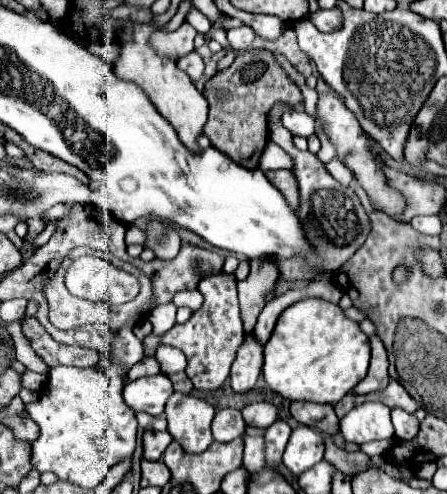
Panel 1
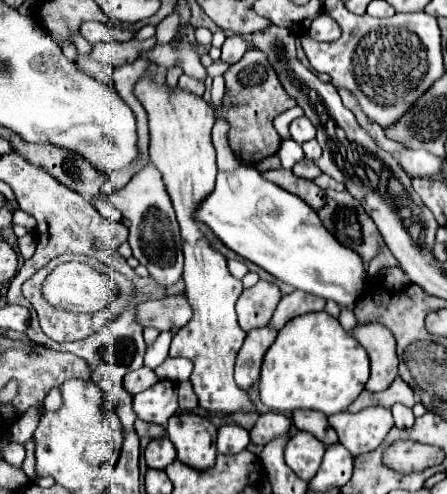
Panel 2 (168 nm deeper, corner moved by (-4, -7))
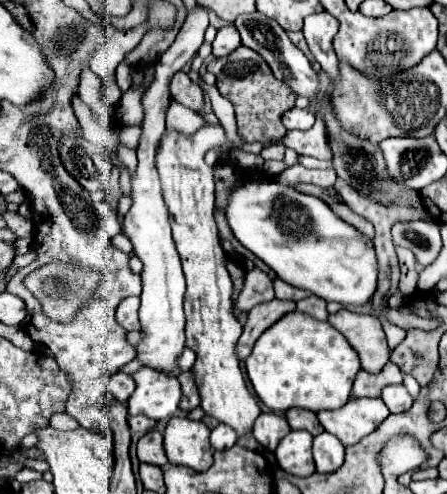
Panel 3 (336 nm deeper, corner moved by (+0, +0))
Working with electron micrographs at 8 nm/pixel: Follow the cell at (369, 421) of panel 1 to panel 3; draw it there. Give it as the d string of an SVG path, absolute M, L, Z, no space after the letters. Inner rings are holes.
M351 397L341 409L319 411L317 419L327 433L335 435L345 447L355 445L361 437L375 431L389 415L381 399Z

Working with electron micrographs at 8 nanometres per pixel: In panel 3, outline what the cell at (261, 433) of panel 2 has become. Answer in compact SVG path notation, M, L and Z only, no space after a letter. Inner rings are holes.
M261 413L253 427L253 437L269 451L275 451L279 441L291 431L283 415L275 413Z

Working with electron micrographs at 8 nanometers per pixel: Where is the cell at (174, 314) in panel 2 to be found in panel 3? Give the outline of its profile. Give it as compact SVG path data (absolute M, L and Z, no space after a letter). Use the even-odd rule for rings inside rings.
M136 296L124 299L117 307L116 320L125 331L139 331L139 307L140 298Z

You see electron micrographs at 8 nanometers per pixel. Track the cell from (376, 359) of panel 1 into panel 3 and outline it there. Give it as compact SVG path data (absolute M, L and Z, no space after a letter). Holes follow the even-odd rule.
M339 309L335 315L329 315L327 323L349 341L349 345L359 353L361 367L369 373L379 373L379 369L389 361L387 339L377 317Z

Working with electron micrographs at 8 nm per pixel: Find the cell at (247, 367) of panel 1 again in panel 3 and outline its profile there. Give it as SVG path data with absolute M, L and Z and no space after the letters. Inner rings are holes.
M271 299L267 303L259 303L255 305L249 313L247 313L247 321L243 325L243 335L239 339L237 345L237 353L241 359L245 359L257 337L267 331L267 327L271 327L275 321L279 321L283 315L295 311L295 301L281 301L281 299Z

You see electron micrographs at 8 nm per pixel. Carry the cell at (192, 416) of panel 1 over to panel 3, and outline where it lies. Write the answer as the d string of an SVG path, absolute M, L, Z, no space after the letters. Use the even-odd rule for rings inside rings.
M173 417L165 429L165 455L171 465L185 465L193 471L207 471L213 465L209 429L201 421Z

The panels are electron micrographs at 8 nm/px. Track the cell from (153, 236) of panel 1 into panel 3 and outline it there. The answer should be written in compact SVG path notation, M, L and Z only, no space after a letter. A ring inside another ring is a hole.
M195 5L195 9L187 15L175 43L171 45L171 49L167 49L167 53L163 53L163 57L159 59L159 65L155 65L155 81L151 83L151 87L147 89L145 97L143 97L143 105L145 105L145 119L143 119L143 135L141 135L141 145L137 149L137 175L131 179L133 185L133 207L131 207L131 225L123 225L125 235L129 237L129 241L133 243L133 251L135 255L141 259L143 273L143 293L141 293L141 309L139 309L139 321L141 321L141 341L135 347L137 355L135 359L141 361L143 367L155 369L167 377L179 377L181 369L179 369L179 355L185 349L185 315L183 315L183 295L185 295L185 277L181 271L181 261L171 237L171 227L169 227L169 213L167 207L163 203L161 197L161 181L159 181L159 173L155 167L155 147L157 141L163 137L165 133L165 107L171 101L169 95L169 81L173 77L173 73L181 71L183 65L193 59L193 55L197 53L197 49L203 43L203 35L205 29L209 25L209 17L207 17L207 9L201 5Z

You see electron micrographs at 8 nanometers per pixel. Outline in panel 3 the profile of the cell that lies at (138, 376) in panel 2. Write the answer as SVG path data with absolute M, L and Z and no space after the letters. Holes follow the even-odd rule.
M113 373L109 377L109 385L107 385L107 391L109 395L119 401L119 403L127 403L127 399L131 397L135 389L135 381L131 381L131 375L125 375L125 373Z

